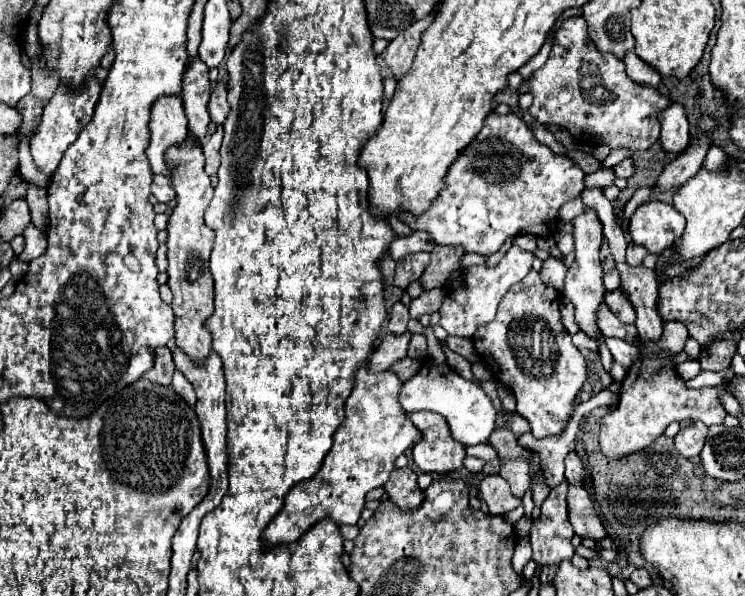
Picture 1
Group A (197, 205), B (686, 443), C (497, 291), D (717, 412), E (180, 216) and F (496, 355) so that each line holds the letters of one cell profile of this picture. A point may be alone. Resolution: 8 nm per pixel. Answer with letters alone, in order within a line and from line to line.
A E
B
C
D
F

